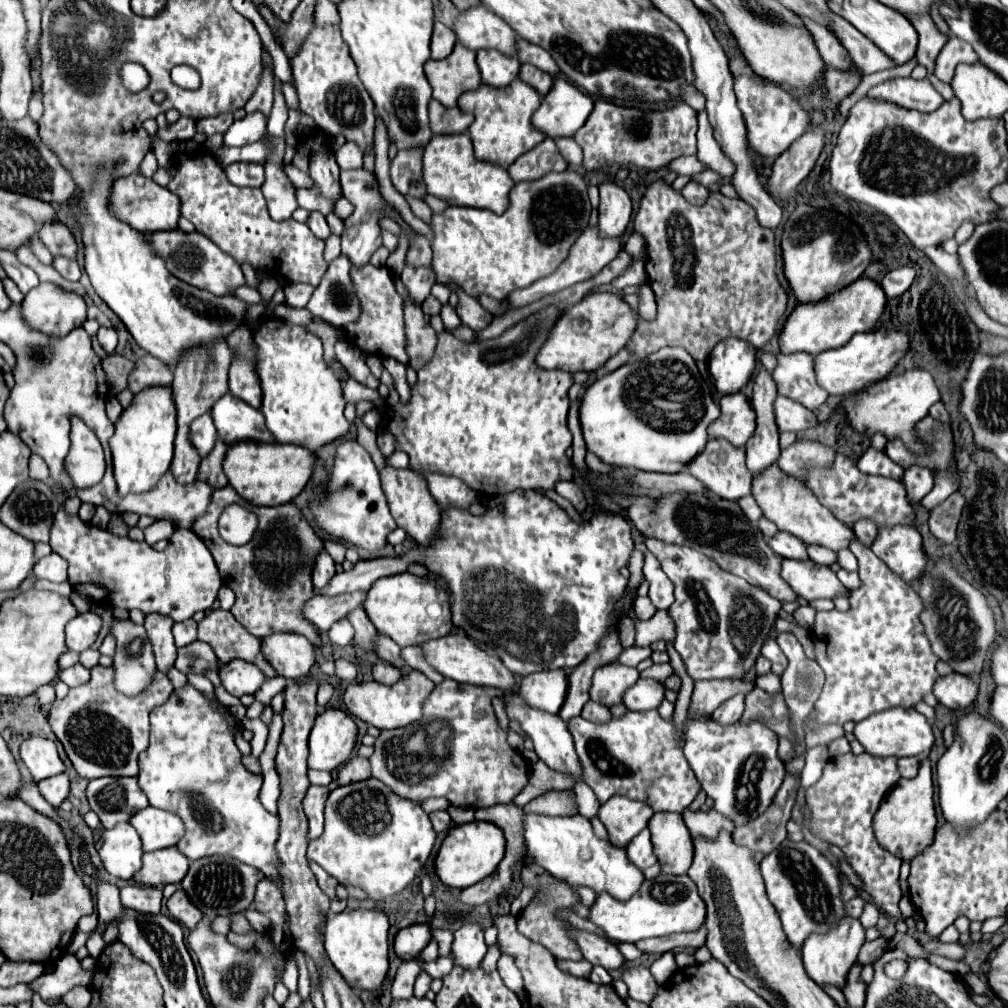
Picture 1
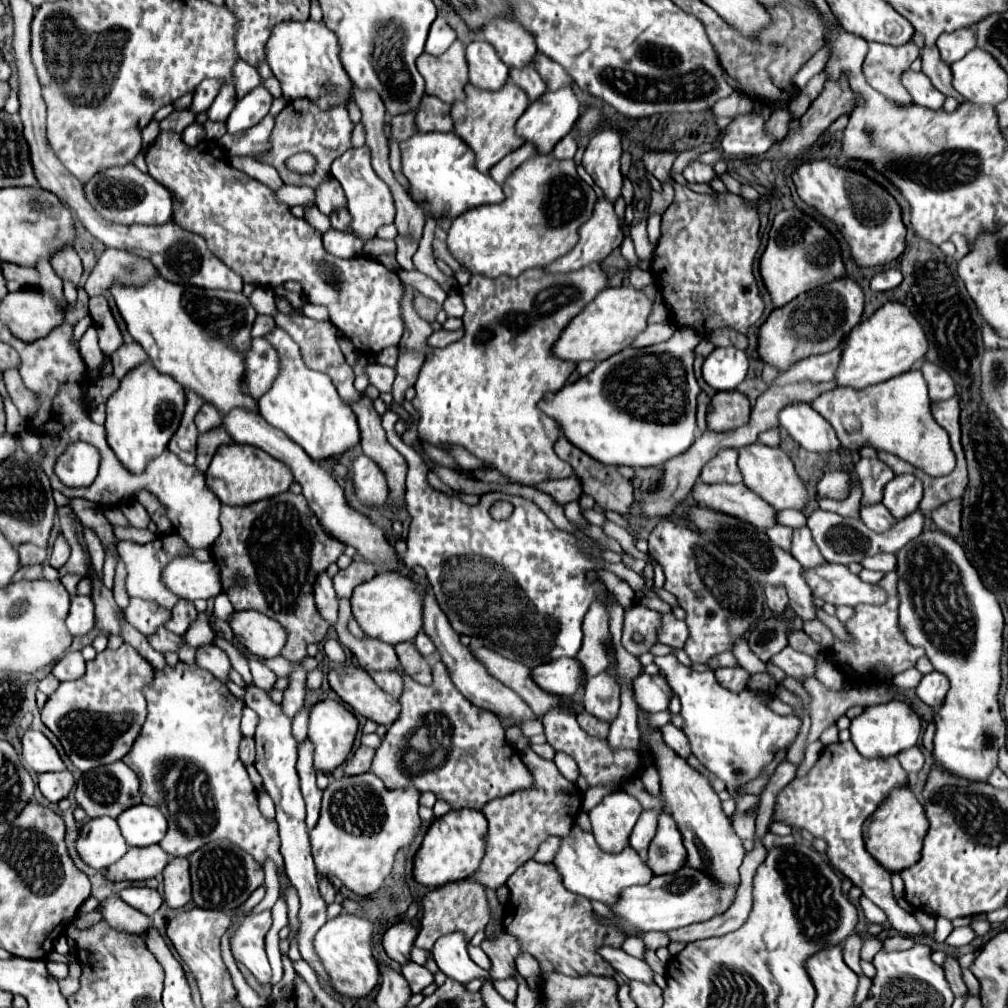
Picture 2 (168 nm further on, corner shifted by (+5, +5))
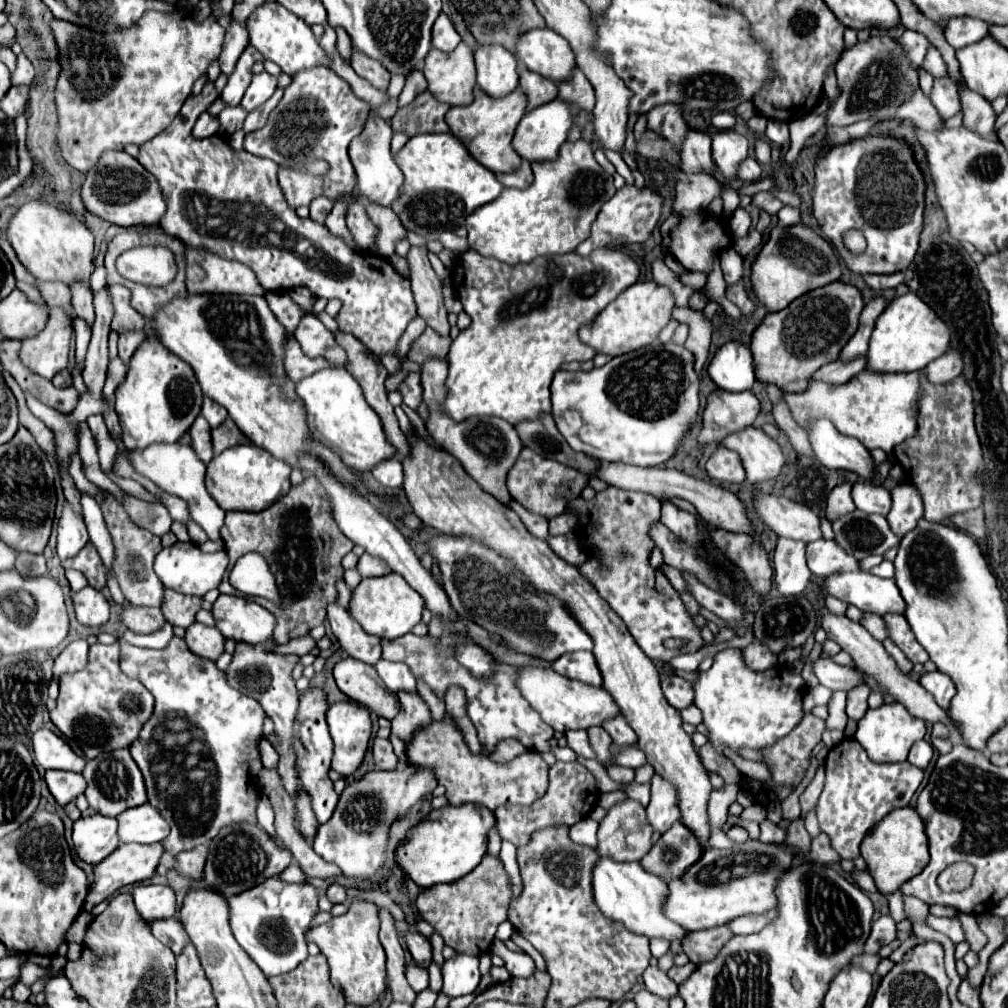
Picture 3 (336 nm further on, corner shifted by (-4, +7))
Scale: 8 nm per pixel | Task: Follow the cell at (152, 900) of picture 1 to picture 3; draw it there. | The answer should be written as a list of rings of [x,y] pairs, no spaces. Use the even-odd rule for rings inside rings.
[[[138,885],[132,891],[136,911],[142,919],[168,919],[176,913],[176,895],[168,885]]]

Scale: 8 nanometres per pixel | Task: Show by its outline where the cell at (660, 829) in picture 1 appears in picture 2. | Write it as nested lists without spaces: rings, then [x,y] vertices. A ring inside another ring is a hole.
[[[661,813],[657,835],[649,845],[647,867],[653,871],[653,875],[675,873],[679,871],[679,867],[685,865],[685,857],[687,853],[675,821],[667,813]]]

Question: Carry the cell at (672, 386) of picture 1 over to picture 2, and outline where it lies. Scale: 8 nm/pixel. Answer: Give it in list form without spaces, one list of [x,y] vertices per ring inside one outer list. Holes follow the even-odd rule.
[[[679,327],[669,341],[651,347],[627,347],[601,361],[589,375],[543,397],[543,411],[559,423],[563,435],[589,457],[605,465],[657,467],[691,447],[699,385],[693,375],[695,347],[703,335]]]

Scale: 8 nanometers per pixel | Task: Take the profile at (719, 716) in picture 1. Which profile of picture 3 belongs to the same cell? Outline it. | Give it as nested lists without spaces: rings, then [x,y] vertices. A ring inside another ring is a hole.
[[[752,641],[748,647],[742,649],[742,659],[752,671],[764,671],[776,665],[776,655],[772,655],[760,641]]]

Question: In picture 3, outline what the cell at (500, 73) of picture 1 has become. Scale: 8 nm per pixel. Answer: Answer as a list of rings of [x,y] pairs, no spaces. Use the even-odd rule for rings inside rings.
[[[480,45],[474,53],[478,87],[492,97],[502,97],[518,87],[518,61],[500,45]]]

